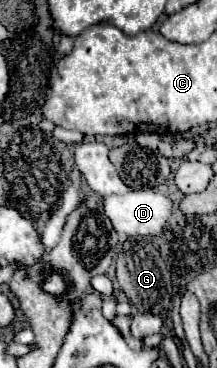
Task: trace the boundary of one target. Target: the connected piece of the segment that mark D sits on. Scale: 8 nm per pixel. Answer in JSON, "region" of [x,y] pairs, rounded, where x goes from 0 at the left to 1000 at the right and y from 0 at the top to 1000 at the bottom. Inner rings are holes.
{"region":[[[700,514],[590,519],[571,530],[479,535],[479,584],[507,595],[507,606],[544,639],[590,639],[590,644],[728,639],[765,617],[783,584],[793,584],[793,546],[765,530],[719,524]]]}

